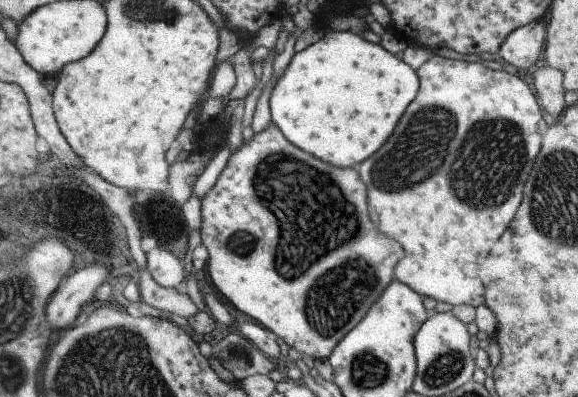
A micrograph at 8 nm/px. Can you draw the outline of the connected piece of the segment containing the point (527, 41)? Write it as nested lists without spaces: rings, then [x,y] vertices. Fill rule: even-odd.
[[[543,19],[525,25],[510,35],[499,55],[518,68],[530,69],[542,60],[548,32],[549,24]]]

